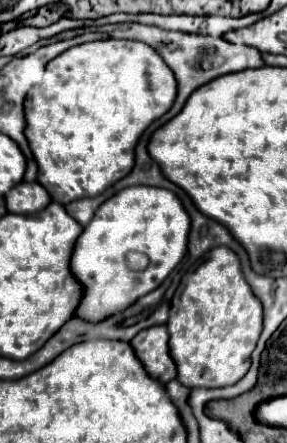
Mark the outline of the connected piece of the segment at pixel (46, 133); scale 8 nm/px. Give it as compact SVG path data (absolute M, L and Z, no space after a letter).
M101 39L101 41L91 41L91 43L83 43L79 47L67 49L65 53L61 53L53 61L49 61L49 65L45 69L45 75L43 75L43 81L39 85L35 85L31 89L31 93L29 93L29 97L25 99L25 119L27 119L25 135L29 139L31 151L35 155L35 161L39 165L39 183L51 193L53 201L57 201L61 205L67 205L67 203L71 203L75 199L81 199L81 197L101 195L107 187L111 187L113 183L117 183L119 179L123 179L125 175L129 175L129 171L135 165L135 147L137 147L143 131L155 119L159 119L161 115L165 115L171 109L175 97L177 97L177 81L175 81L175 75L171 73L171 69L167 67L167 63L155 53L155 49L149 47L149 45L145 45L145 43L129 41L129 39Z

